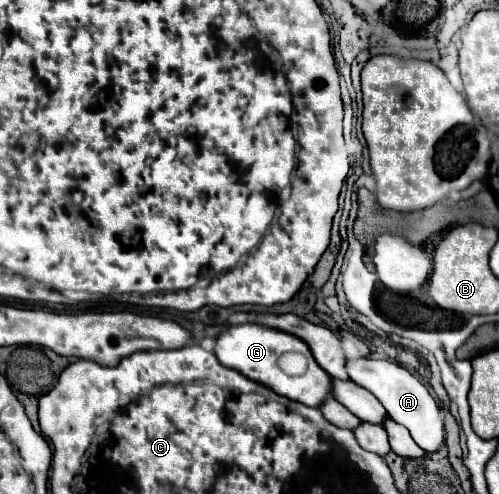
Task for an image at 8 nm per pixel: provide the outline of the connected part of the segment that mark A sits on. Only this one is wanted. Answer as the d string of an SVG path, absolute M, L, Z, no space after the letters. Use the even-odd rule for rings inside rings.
M349 359L347 361L347 373L349 373L351 381L355 381L357 385L371 391L385 405L385 409L387 409L387 413L393 421L397 421L397 423L401 423L403 427L409 429L411 437L415 439L415 443L423 451L435 453L443 447L445 427L443 427L441 409L435 403L435 399L431 397L429 389L415 375L411 375L405 367L401 367L399 363L393 363L393 361Z

